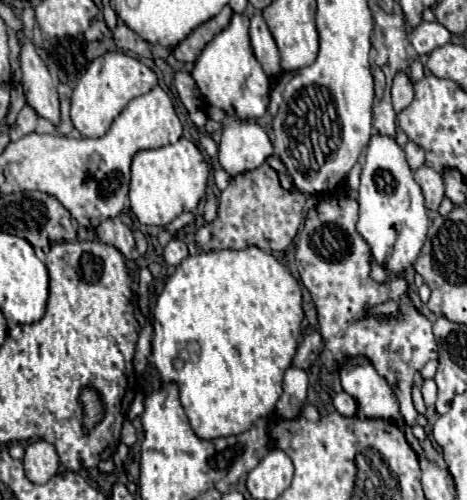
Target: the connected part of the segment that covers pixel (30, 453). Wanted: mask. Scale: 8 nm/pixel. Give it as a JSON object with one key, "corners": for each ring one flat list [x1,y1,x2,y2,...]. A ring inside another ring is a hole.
{"corners":[[45,440,31,442,25,448,23,468,25,468,25,476,31,482,45,484,51,476,55,476,55,472,59,468,59,456,55,452,55,446]]}

